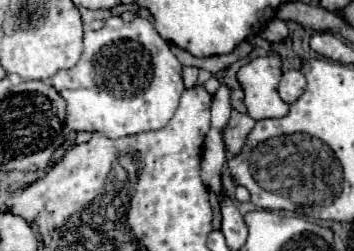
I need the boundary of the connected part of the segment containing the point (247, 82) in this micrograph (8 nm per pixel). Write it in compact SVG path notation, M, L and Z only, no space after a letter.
M279 54L257 56L239 68L237 80L245 92L247 114L253 120L281 118L287 114L287 104L277 94L281 80L283 58Z

